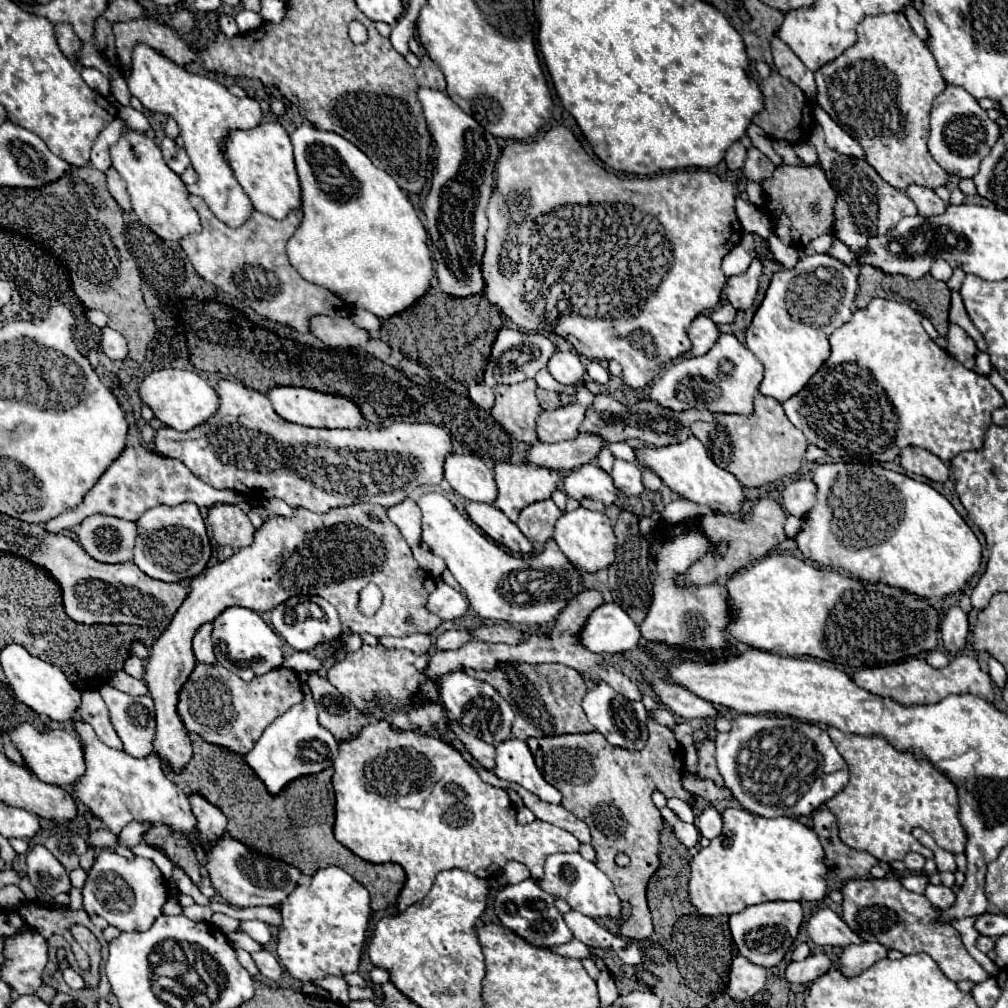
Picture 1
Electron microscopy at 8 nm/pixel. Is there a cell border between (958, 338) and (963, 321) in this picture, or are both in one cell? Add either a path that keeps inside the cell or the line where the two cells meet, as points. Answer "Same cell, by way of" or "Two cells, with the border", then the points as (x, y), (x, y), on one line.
Two cells, with the border (950, 324), (961, 326), (973, 338), (980, 351)

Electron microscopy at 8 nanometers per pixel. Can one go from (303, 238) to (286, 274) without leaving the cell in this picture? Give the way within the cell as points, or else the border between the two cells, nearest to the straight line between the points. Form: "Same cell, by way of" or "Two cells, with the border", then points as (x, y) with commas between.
Two cells, with the border (301, 210), (304, 214), (303, 221), (286, 245), (289, 262), (307, 282), (327, 288), (327, 290), (330, 290), (337, 296)

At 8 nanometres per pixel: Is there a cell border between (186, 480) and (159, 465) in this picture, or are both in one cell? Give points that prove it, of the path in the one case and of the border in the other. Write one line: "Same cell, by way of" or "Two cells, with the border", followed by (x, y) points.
Same cell, by way of (170, 484)

